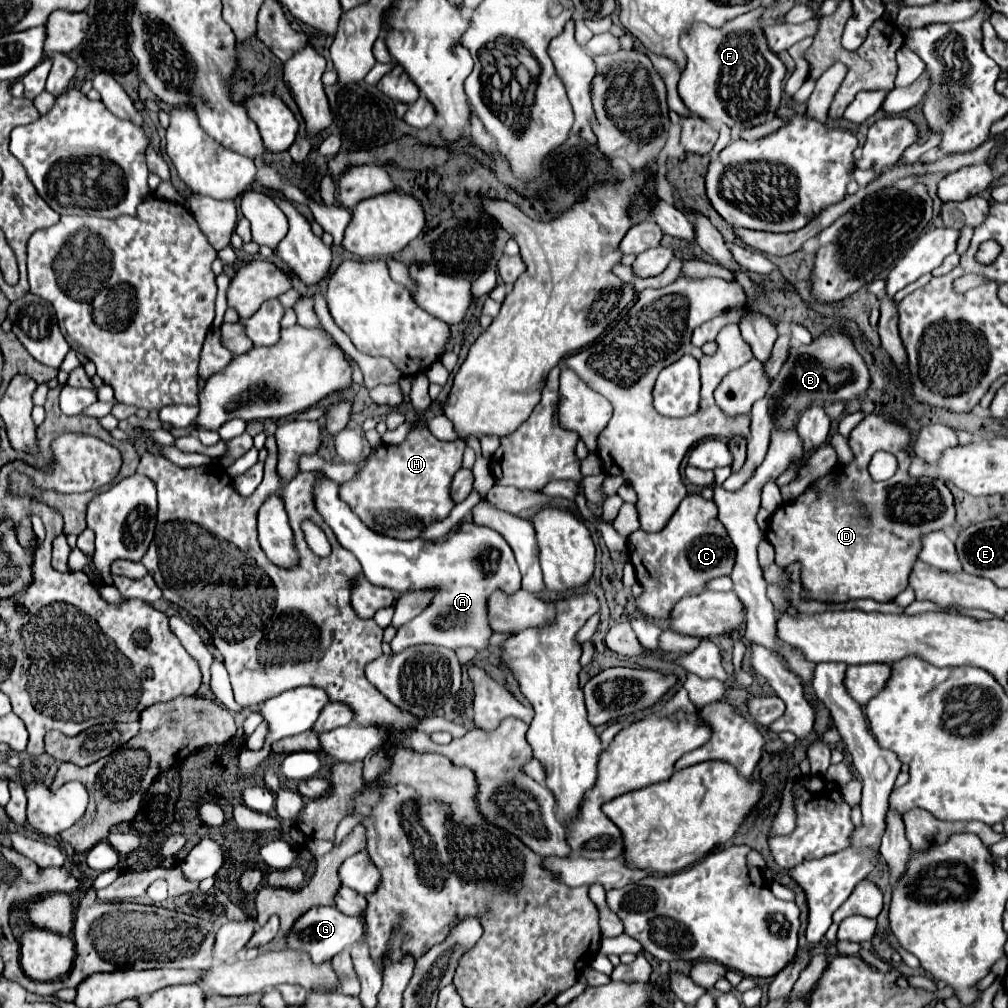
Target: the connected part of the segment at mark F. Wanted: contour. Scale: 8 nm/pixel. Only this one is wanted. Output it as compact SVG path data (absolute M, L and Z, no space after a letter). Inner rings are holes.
M746 13L720 29L696 23L680 39L686 53L686 69L680 77L678 91L684 105L706 121L720 121L730 129L748 129L772 121L782 105L784 63L766 47L762 27L756 23L758 13Z

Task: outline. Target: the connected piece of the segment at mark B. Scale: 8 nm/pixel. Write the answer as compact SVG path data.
M822 335L820 339L814 339L812 345L792 345L788 349L788 359L780 373L772 379L770 389L766 391L766 397L754 403L752 407L752 423L750 423L750 437L748 437L748 461L738 473L732 473L722 487L734 489L740 487L754 469L764 461L770 435L774 429L790 429L794 423L798 423L800 415L814 403L830 403L830 401L852 401L856 397L862 397L870 385L870 375L866 369L864 359L854 349L848 335Z

